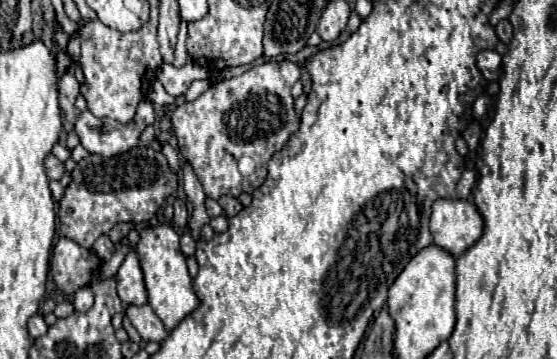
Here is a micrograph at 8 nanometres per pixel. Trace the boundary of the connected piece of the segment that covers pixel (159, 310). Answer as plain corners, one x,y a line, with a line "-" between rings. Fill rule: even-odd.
161,224
157,228
147,228
141,232
137,254
141,260
143,274
145,274
149,306
155,310
165,330
171,332
187,314
191,314
199,306
199,298
193,290
193,282
191,282
191,276
185,264
185,256
179,250
179,234
167,224

